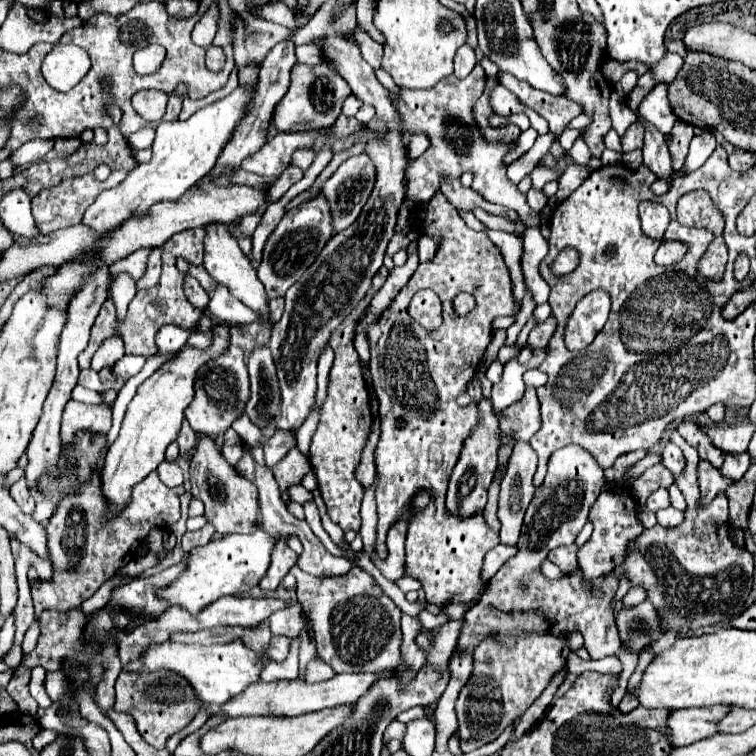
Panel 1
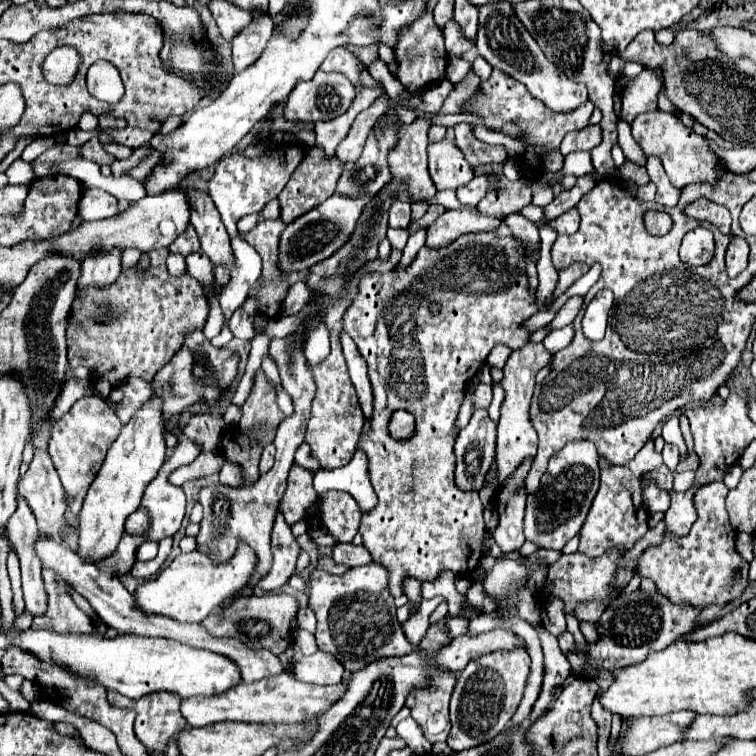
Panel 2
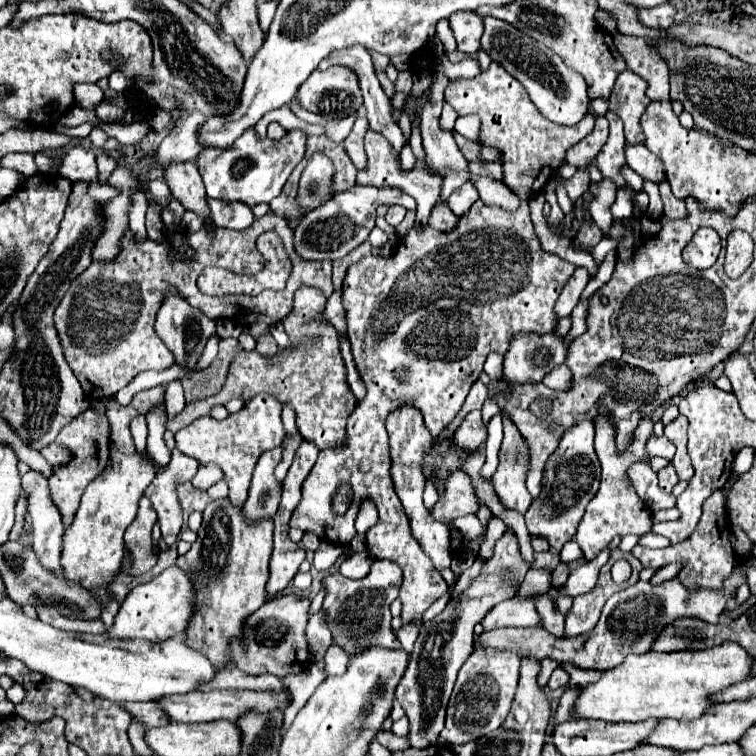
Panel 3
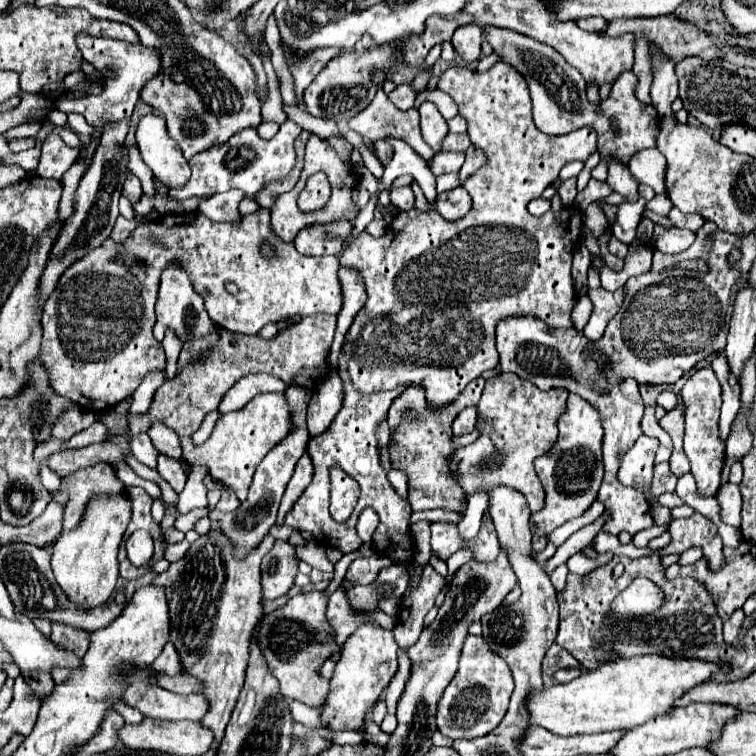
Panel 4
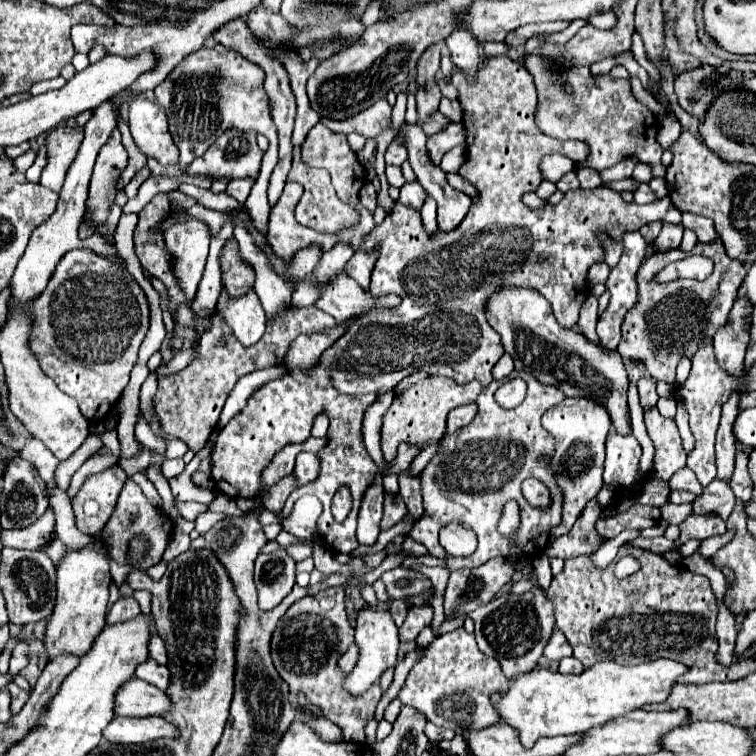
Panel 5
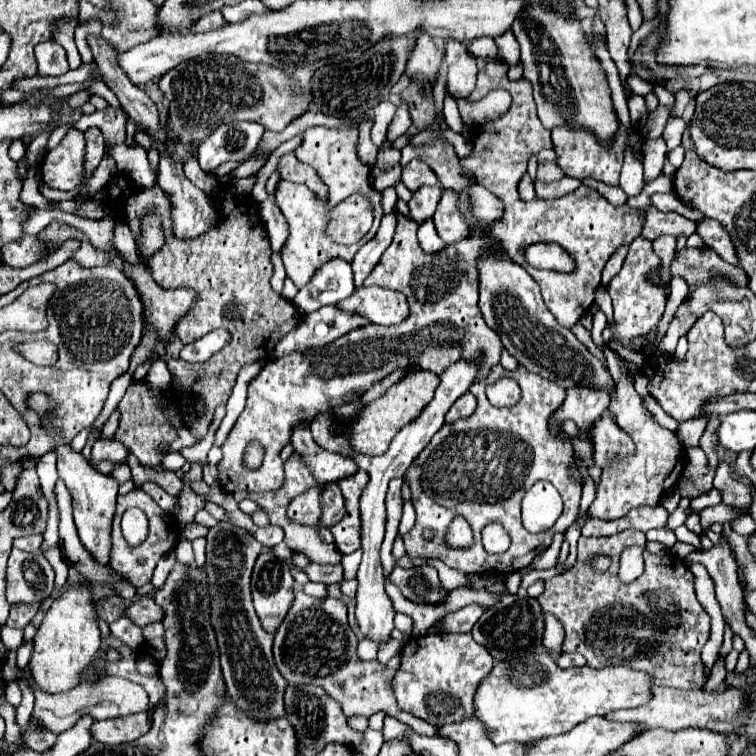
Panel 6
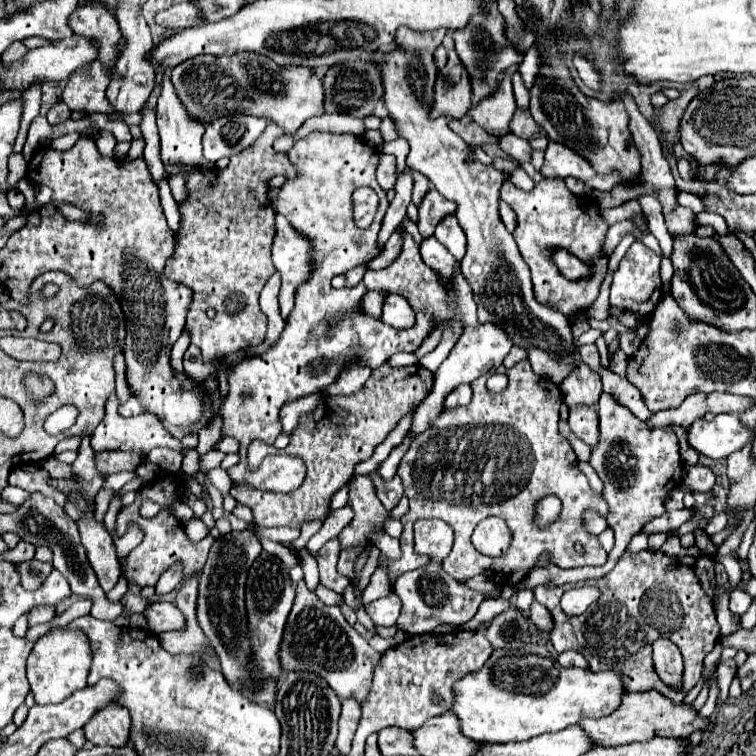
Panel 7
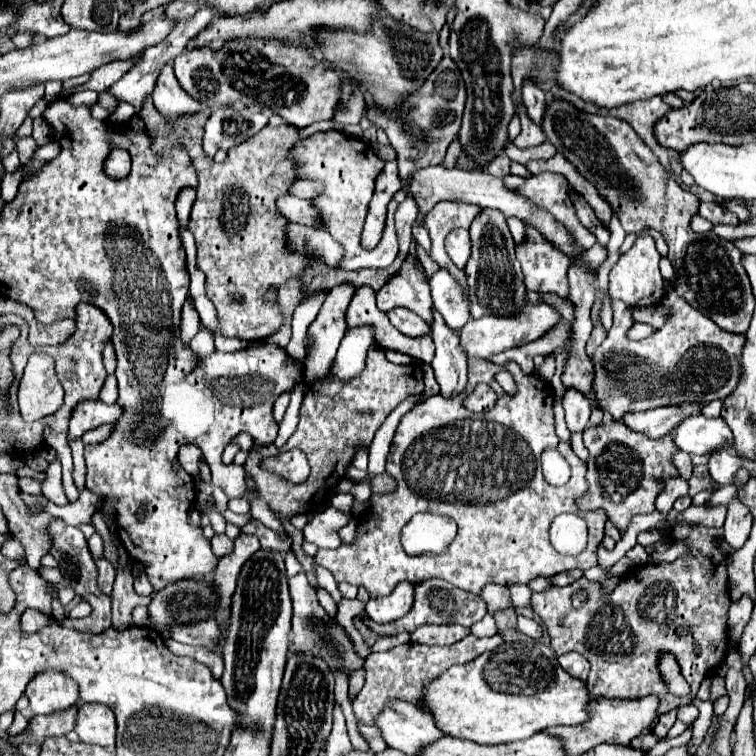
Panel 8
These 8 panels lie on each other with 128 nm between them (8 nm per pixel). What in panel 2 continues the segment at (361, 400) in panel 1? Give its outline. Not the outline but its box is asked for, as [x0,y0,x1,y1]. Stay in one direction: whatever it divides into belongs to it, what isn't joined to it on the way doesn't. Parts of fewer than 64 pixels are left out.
[306,248,402,542]

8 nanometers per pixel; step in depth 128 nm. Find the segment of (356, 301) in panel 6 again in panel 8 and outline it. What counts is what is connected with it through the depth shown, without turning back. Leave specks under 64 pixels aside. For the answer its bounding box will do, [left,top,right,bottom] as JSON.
[388,308,430,336]

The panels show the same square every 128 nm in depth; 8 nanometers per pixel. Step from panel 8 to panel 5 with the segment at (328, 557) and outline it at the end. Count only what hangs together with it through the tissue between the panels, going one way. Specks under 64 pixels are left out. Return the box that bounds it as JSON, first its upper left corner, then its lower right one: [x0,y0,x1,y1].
[408,370,564,570]

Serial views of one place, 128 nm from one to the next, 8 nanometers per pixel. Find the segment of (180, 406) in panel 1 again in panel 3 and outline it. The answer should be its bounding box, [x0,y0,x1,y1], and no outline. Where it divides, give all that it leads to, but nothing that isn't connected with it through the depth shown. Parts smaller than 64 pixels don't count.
[60,454,154,590]

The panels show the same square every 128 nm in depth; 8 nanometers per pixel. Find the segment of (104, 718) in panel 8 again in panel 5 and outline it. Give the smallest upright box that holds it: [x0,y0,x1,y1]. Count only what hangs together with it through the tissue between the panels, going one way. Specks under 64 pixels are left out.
[102,716,178,744]

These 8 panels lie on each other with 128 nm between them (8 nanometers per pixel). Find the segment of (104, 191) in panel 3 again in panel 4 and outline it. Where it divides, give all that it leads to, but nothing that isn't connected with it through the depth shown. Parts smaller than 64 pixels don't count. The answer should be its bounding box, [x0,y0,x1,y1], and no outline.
[122,176,143,204]

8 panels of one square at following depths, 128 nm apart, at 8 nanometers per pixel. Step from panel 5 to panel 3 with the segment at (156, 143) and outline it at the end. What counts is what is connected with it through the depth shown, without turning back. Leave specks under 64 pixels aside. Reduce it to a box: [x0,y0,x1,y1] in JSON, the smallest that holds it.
[164,162,210,222]

